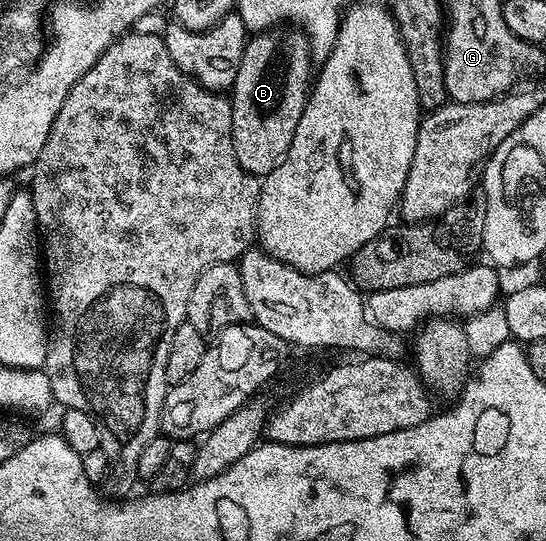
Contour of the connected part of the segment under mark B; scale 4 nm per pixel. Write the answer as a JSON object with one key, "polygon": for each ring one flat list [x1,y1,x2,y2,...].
{"polygon":[[278,26,256,33,246,43,239,74,231,89,233,101,233,145,239,166,263,178,287,154,295,126,311,91,309,40,296,26]]}

